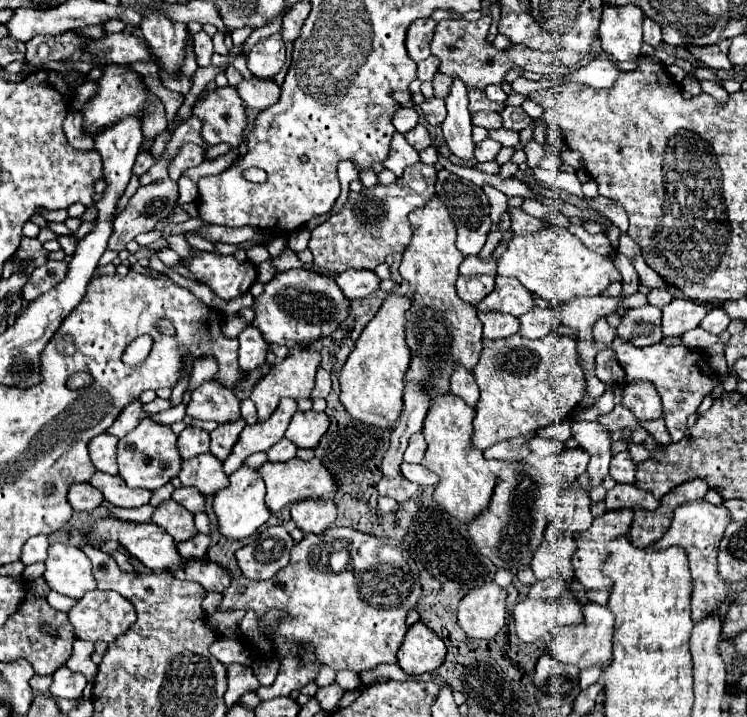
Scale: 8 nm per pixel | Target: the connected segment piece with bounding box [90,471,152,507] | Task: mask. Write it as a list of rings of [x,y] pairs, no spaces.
[[[100,471],[94,473],[90,485],[94,485],[104,495],[104,499],[116,507],[140,507],[146,505],[152,497],[152,491],[130,489],[118,475],[106,475]]]

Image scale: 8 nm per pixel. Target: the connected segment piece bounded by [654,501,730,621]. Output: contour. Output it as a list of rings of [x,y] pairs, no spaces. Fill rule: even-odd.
[[[708,501],[684,503],[674,511],[674,519],[666,535],[654,543],[654,547],[658,549],[670,547],[670,545],[680,545],[686,549],[688,559],[690,559],[690,573],[694,579],[694,591],[692,591],[692,619],[694,621],[702,619],[702,615],[710,611],[716,611],[720,601],[724,601],[730,593],[730,585],[724,579],[718,579],[718,573],[716,573],[718,543],[728,523],[730,523],[730,513],[726,511],[724,505],[712,505]]]

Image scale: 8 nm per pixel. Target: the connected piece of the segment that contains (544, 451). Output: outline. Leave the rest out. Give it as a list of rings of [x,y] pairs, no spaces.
[[[534,435],[532,439],[526,441],[526,445],[538,457],[550,457],[550,455],[556,455],[556,453],[564,451],[564,443],[560,443],[556,439],[550,439],[550,437],[542,437],[542,435]]]

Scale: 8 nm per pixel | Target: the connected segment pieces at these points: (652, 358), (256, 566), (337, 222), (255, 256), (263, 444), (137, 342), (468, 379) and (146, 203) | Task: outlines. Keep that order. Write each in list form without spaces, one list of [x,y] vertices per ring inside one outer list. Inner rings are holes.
[[[614,339],[612,343],[618,363],[622,365],[626,373],[626,383],[632,383],[636,379],[650,381],[660,399],[662,399],[662,417],[666,421],[666,429],[672,437],[672,441],[680,441],[686,431],[686,419],[698,409],[702,399],[710,395],[710,391],[718,385],[722,385],[722,377],[716,375],[716,371],[708,365],[706,357],[700,351],[690,351],[688,347],[680,345],[664,345],[656,343],[650,347],[634,347],[632,343],[626,343],[624,339]]]
[[[266,527],[254,543],[236,551],[238,567],[248,579],[270,579],[290,561],[292,545],[294,539],[284,527]]]
[[[414,163],[406,167],[404,175],[392,185],[376,185],[372,189],[364,187],[364,195],[350,193],[344,209],[338,215],[332,215],[326,223],[312,229],[308,249],[314,255],[316,267],[326,273],[342,273],[346,269],[374,271],[384,263],[386,255],[404,253],[414,235],[408,215],[414,209],[424,207],[434,197],[434,183],[434,165]]]
[[[264,245],[248,247],[248,249],[246,249],[246,255],[248,255],[248,261],[254,263],[254,265],[260,265],[260,263],[264,263],[264,261],[270,259],[270,255],[268,255],[268,251],[266,251]]]
[[[282,399],[268,421],[246,425],[238,437],[238,443],[232,447],[230,455],[222,461],[224,473],[232,475],[234,471],[240,469],[242,461],[248,455],[252,455],[256,451],[266,451],[272,445],[276,445],[284,437],[286,427],[288,427],[294,413],[296,413],[296,401],[294,399]]]
[[[140,335],[134,341],[130,341],[130,345],[126,347],[126,357],[122,359],[128,367],[136,367],[142,365],[146,361],[146,357],[152,351],[152,337],[150,335]]]
[[[456,367],[454,369],[454,375],[450,379],[450,389],[452,389],[454,395],[458,395],[460,399],[464,399],[468,407],[476,409],[480,395],[478,395],[478,385],[476,385],[472,373],[468,373],[462,367]]]
[[[150,183],[138,187],[128,201],[126,209],[114,219],[114,233],[110,235],[108,249],[122,251],[136,235],[150,231],[156,221],[166,217],[178,199],[176,183]]]

